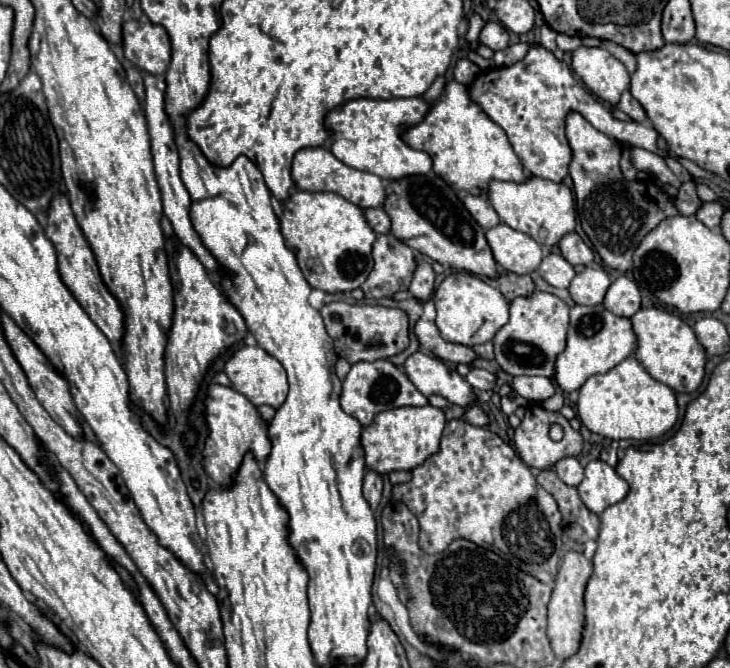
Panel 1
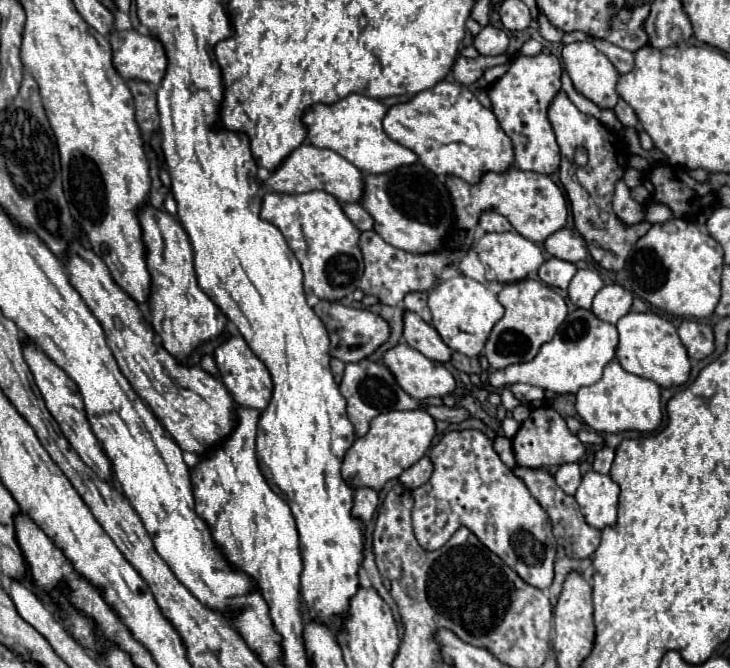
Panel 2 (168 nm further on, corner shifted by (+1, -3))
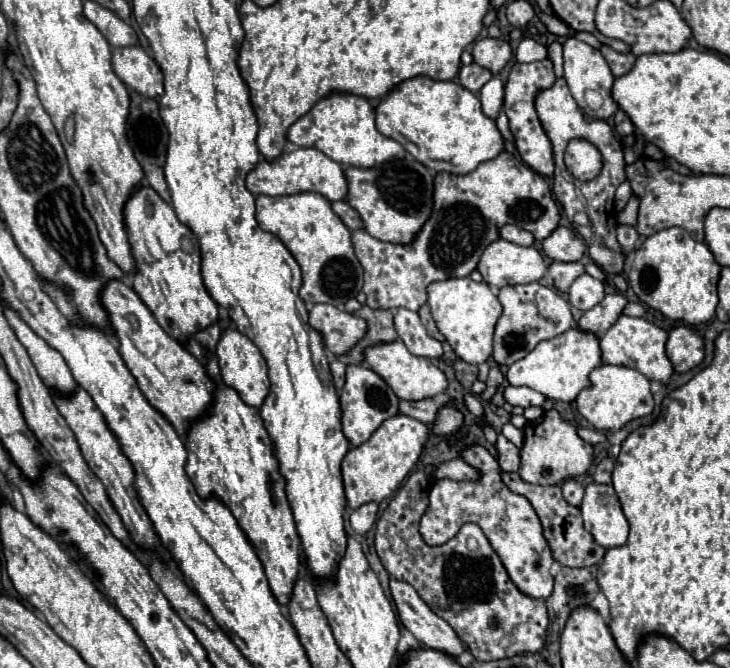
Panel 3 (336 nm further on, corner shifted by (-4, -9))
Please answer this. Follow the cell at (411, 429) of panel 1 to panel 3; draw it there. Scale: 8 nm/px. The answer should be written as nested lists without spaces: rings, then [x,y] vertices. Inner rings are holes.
[[[396,414],[384,420],[368,442],[350,448],[342,460],[342,478],[344,478],[344,494],[348,508],[356,510],[362,504],[380,502],[390,494],[394,494],[404,482],[404,478],[416,466],[428,434],[430,430],[426,424],[404,414]]]

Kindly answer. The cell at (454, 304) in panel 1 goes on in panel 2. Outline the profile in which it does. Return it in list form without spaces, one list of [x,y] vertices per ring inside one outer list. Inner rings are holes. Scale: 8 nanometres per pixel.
[[[457,276],[457,278],[445,280],[439,284],[439,288],[431,290],[429,308],[433,312],[431,324],[435,326],[435,330],[443,338],[443,342],[451,350],[461,352],[469,358],[481,354],[481,350],[489,338],[489,332],[503,318],[503,312],[505,312],[505,308],[499,304],[495,292],[491,292],[485,284],[471,280],[467,276]]]

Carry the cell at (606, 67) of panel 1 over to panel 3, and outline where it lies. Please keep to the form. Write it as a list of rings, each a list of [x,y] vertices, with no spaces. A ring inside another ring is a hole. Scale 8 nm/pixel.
[[[574,36],[566,38],[564,40],[564,78],[566,78],[566,84],[568,84],[574,100],[584,110],[585,115],[602,120],[614,116],[614,112],[618,110],[618,104],[612,100],[614,76],[612,76],[612,72],[610,72],[610,68],[606,64],[604,56],[600,54],[600,50],[588,46],[586,42],[576,40]]]

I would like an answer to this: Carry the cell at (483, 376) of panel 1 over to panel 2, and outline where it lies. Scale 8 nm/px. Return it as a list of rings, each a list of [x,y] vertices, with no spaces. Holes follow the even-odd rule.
[[[575,310],[559,326],[553,342],[541,346],[533,362],[497,370],[489,376],[487,382],[491,388],[503,388],[517,382],[527,382],[555,394],[575,394],[579,388],[591,386],[601,378],[603,368],[611,360],[615,360],[617,348],[619,348],[619,334],[615,324],[599,320],[591,310]]]

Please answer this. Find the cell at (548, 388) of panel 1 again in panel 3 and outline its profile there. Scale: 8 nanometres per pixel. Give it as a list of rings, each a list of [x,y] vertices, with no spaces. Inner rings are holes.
[[[506,386],[504,388],[504,400],[510,402],[512,406],[522,406],[522,408],[528,408],[528,406],[542,406],[544,402],[544,396],[532,388],[526,388],[526,386]]]

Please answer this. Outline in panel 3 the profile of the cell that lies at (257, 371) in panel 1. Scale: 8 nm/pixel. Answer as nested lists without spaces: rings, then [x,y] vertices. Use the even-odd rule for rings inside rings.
[[[224,330],[222,336],[220,336],[220,342],[216,346],[216,358],[220,362],[220,370],[222,370],[222,380],[226,386],[238,390],[240,398],[254,406],[254,408],[260,408],[262,406],[262,400],[266,398],[266,392],[270,388],[270,380],[268,380],[268,366],[266,366],[266,360],[264,356],[260,354],[258,346],[246,338],[244,334],[240,334],[238,330]]]

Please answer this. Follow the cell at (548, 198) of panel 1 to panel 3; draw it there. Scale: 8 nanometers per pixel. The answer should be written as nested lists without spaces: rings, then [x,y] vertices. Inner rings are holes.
[[[502,150],[496,158],[482,162],[476,170],[464,176],[438,172],[434,178],[432,214],[424,222],[424,226],[420,228],[412,244],[402,246],[402,244],[382,242],[370,236],[364,228],[352,230],[352,246],[354,246],[356,258],[360,260],[364,268],[364,294],[368,298],[366,304],[370,304],[370,308],[384,308],[384,310],[390,310],[390,308],[418,310],[420,306],[426,304],[426,286],[436,280],[468,276],[476,268],[484,248],[492,244],[494,240],[498,240],[498,232],[504,224],[514,224],[518,228],[532,232],[536,240],[544,240],[548,234],[556,230],[558,222],[560,222],[560,212],[546,180],[538,172],[534,172],[530,166],[526,166],[518,156],[506,150]]]

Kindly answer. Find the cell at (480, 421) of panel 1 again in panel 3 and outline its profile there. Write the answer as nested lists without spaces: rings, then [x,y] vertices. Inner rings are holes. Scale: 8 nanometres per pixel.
[[[422,398],[422,400],[400,400],[398,404],[398,410],[410,418],[416,418],[424,424],[432,424],[434,422],[434,416],[438,412],[440,404],[434,400],[434,398]]]

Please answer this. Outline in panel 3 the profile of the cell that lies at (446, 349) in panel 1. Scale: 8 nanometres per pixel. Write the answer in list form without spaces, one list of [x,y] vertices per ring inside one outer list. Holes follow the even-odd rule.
[[[398,308],[398,312],[394,314],[394,328],[412,354],[424,358],[440,358],[444,354],[442,344],[426,334],[418,312]]]

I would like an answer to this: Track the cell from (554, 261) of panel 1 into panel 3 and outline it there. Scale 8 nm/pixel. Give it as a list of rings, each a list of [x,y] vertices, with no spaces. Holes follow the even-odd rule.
[[[552,262],[548,268],[548,278],[552,280],[554,288],[560,292],[568,292],[570,284],[584,274],[582,262]]]

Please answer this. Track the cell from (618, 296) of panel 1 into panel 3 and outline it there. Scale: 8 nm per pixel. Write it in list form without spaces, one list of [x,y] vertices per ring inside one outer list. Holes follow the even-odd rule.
[[[606,294],[606,298],[598,306],[582,314],[582,318],[576,322],[576,328],[582,332],[592,332],[598,338],[604,336],[606,330],[614,324],[614,320],[618,320],[618,316],[622,314],[626,302],[628,300],[620,294]]]

